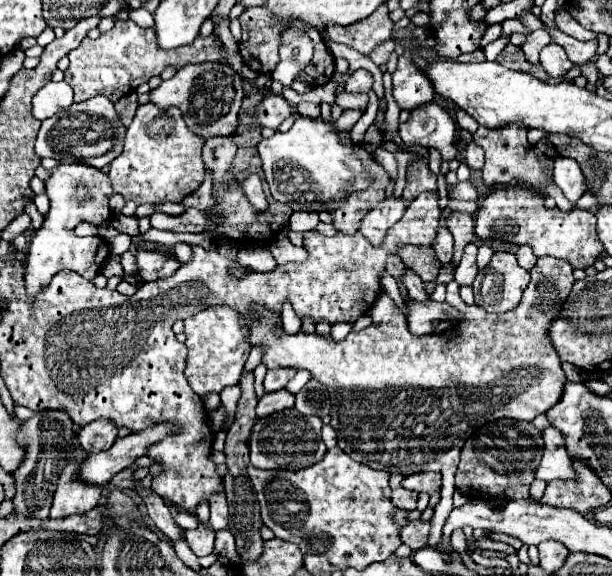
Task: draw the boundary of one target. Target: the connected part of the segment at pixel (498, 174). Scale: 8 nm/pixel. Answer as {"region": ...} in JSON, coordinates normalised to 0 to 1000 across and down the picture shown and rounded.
{"region":[[[828,219],[828,226],[783,226],[773,233],[773,243],[792,260],[792,288],[786,295],[792,319],[832,319],[832,323],[864,323],[884,333],[887,340],[900,340],[917,365],[933,365],[936,351],[930,351],[910,319],[894,306],[891,292],[874,267],[874,257],[861,247],[861,226],[855,219]]]}

